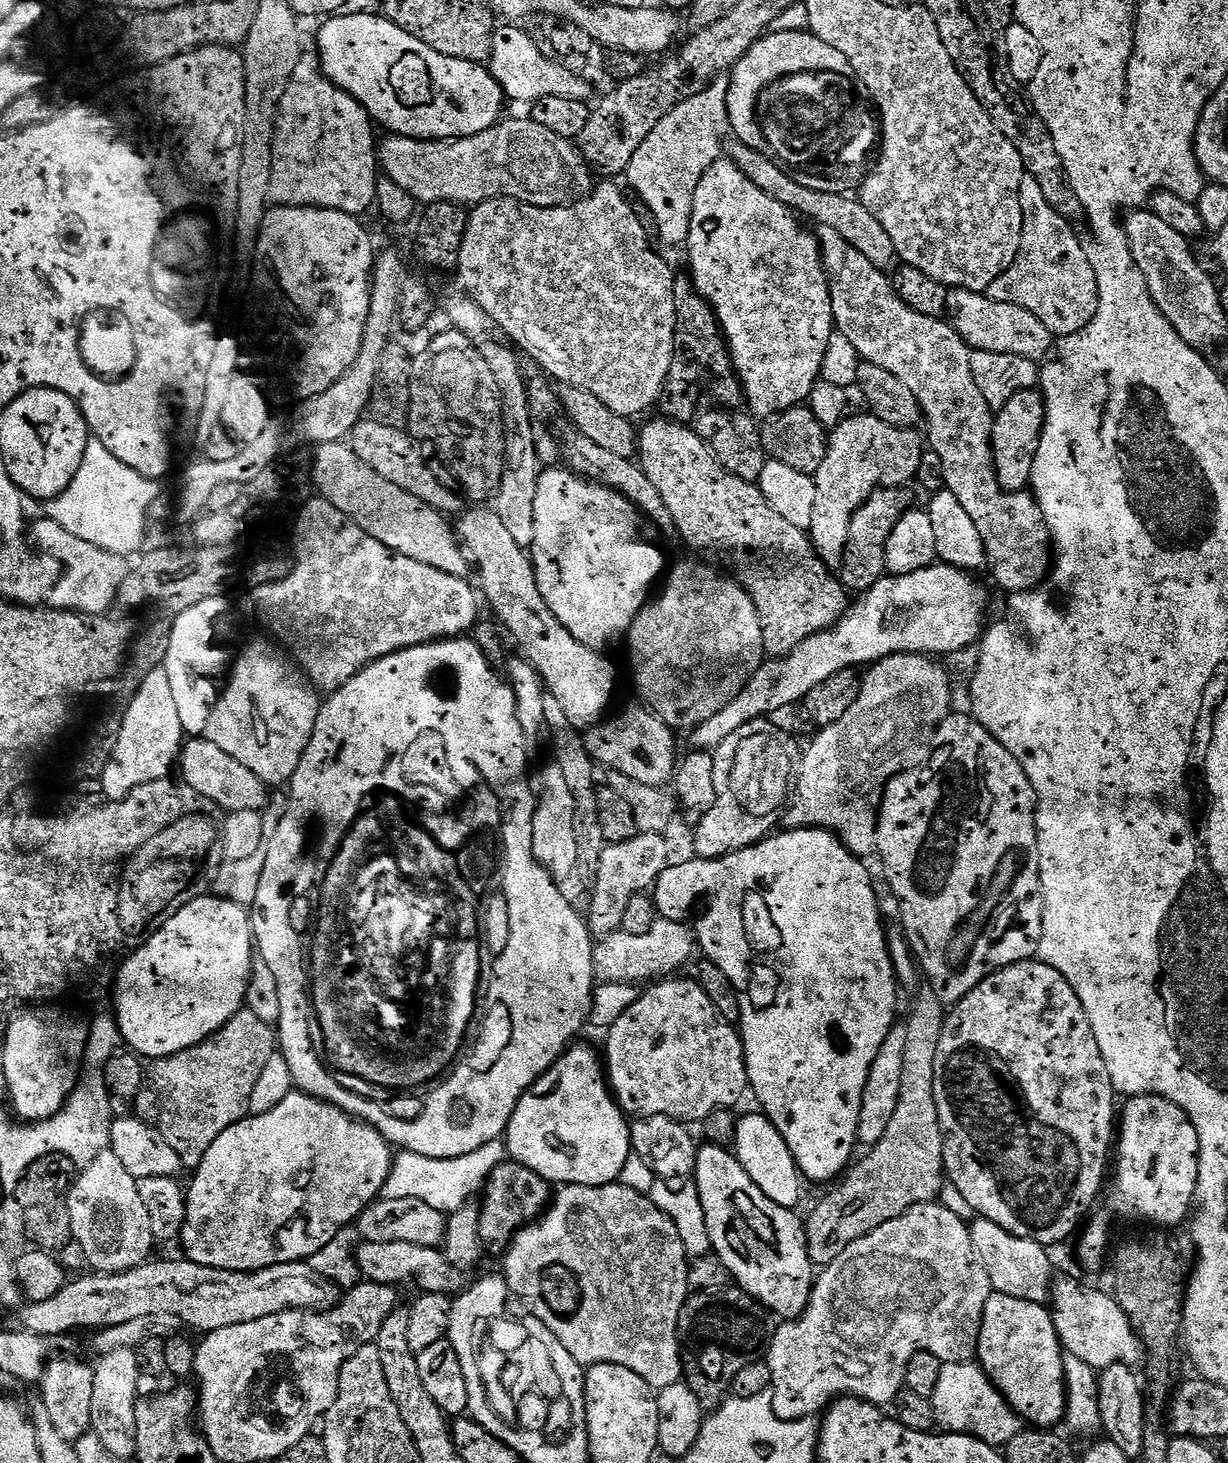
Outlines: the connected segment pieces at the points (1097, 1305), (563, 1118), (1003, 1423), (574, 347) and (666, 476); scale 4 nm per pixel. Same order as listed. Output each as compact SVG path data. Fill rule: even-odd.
M1057 1275L1052 1281L1050 1311L1065 1353L1082 1358L1086 1366L1097 1370L1115 1363L1136 1366L1144 1352L1146 1356L1146 1345L1140 1339L1140 1333L1133 1329L1115 1295L1108 1293L1107 1296L1102 1289L1091 1288L1072 1276Z
M581 1042L573 1043L567 1052L560 1055L560 1057L524 1091L522 1098L518 1102L518 1106L514 1106L514 1114L510 1118L508 1131L506 1133L507 1155L515 1160L517 1164L534 1170L534 1174L538 1174L543 1180L547 1180L556 1186L563 1186L565 1184L606 1186L607 1184L614 1184L619 1181L620 1175L622 1174L622 1166L626 1166L628 1157L633 1155L632 1124L624 1109L620 1107L616 1097L612 1095L612 1089L606 1079L606 1068L602 1063L601 1053L599 1051L595 1052L588 1044L580 1043Z
M979 1363L946 1364L942 1374L938 1377L936 1392L930 1397L936 1411L936 1423L941 1429L952 1434L967 1434L975 1440L981 1440L993 1446L1007 1446L1010 1438L1017 1436L1022 1431L1022 1421L1016 1415L1016 1411L1004 1401L1002 1393L990 1382L990 1378L984 1373Z
M600 182L593 187L592 191L581 200L572 204L563 204L557 208L539 208L533 204L523 204L520 200L509 200L497 198L494 200L483 200L481 204L471 209L466 226L466 234L462 238L462 250L460 251L460 262L458 273L460 280L464 283L463 291L471 296L482 310L492 319L497 329L501 328L507 339L517 349L532 352L532 356L545 368L553 381L560 384L569 384L582 390L590 390L594 398L606 402L614 414L622 414L629 418L637 418L648 407L655 405L660 398L660 392L668 377L668 371L672 365L674 354L674 334L676 333L676 311L674 310L674 282L677 273L652 249L648 241L648 232L640 221L638 213L632 209L630 201L624 197L624 192L616 182Z
M659 419L639 429L639 466L654 482L654 487L670 510L675 533L679 533L690 547L709 552L733 568L731 571L735 579L748 591L758 610L765 653L772 658L785 656L806 638L834 627L850 607L850 593L824 565L812 545L811 535L805 529L786 522L786 518L782 518L782 514L766 502L762 490L753 481L738 478L724 469L708 443L687 423Z

